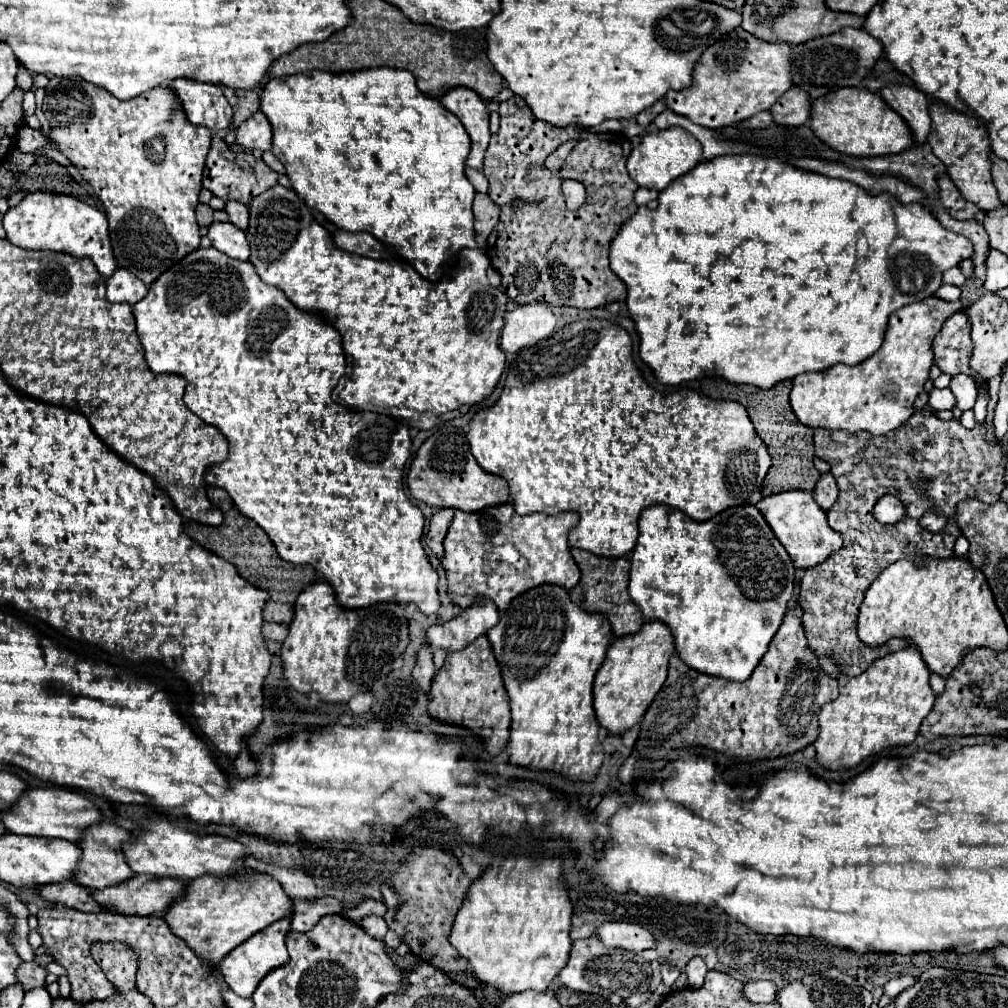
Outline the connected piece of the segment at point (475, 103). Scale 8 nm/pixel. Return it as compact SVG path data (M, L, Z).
M466 87L450 89L440 99L440 103L460 119L460 123L464 125L464 129L468 131L468 135L472 139L472 149L466 159L468 167L482 169L484 153L488 149L488 139L490 139L486 103L474 91L466 89Z

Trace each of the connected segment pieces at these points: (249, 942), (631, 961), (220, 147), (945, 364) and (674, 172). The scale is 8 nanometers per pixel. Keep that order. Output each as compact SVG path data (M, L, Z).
M280 919L272 925L268 925L266 929L258 931L256 935L252 935L250 939L246 939L242 945L238 945L236 949L232 949L222 963L218 963L224 981L230 985L230 989L240 995L240 997L252 997L254 989L258 987L258 983L262 981L264 975L268 975L270 971L274 971L280 965L288 963L288 951L286 951L286 935L290 931L290 919Z
M592 935L588 939L578 939L572 945L570 961L558 975L560 983L572 991L582 993L596 993L610 997L612 993L620 995L622 999L630 995L638 995L648 991L650 979L652 979L652 967L648 961L644 961L638 953L624 951L624 949L608 949L602 945L602 941Z
M218 135L212 137L212 147L206 157L206 167L204 167L204 187L212 191L214 197L220 197L222 201L240 201L244 205L250 205L254 197L270 189L272 185L278 183L278 173L274 173L262 159L256 159L248 151L234 151L224 139Z
M958 311L946 319L946 323L942 325L940 333L932 343L932 351L934 351L934 365L940 367L942 373L950 377L966 373L976 381L978 389L986 385L986 381L978 373L972 373L968 365L972 355L972 341L970 341L970 323L964 311Z
M670 127L664 131L652 131L642 137L642 143L632 149L628 157L628 173L630 177L640 185L648 189L662 191L670 181L680 177L682 173L688 173L698 165L702 157L702 147L696 137L692 137L688 131L680 127Z

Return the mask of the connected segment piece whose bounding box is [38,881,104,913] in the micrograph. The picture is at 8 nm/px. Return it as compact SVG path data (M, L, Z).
M64 881L64 885L44 885L38 887L42 899L46 899L48 903L54 905L66 905L72 907L76 911L84 911L84 913L100 913L104 909L100 909L100 905L96 907L96 899L92 897L90 889L84 889L82 885L74 883L74 881Z

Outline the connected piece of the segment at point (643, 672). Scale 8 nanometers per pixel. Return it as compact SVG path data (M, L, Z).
M660 621L644 623L642 629L628 637L618 637L606 653L594 679L594 713L610 735L622 735L642 721L648 705L662 689L668 671L668 659L674 653L670 629Z

